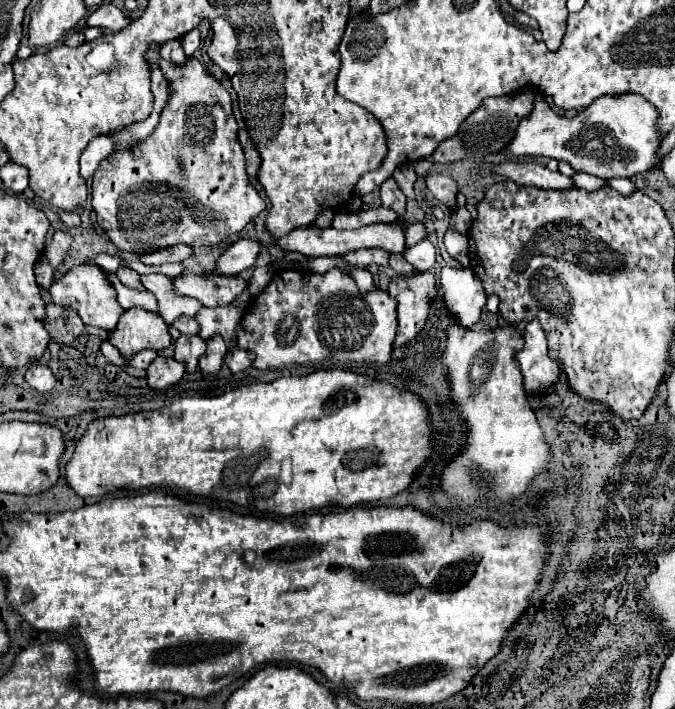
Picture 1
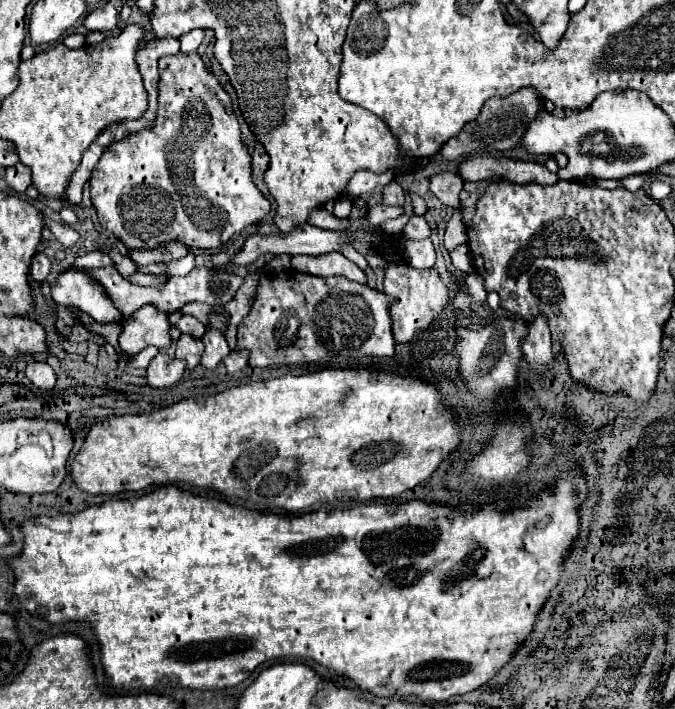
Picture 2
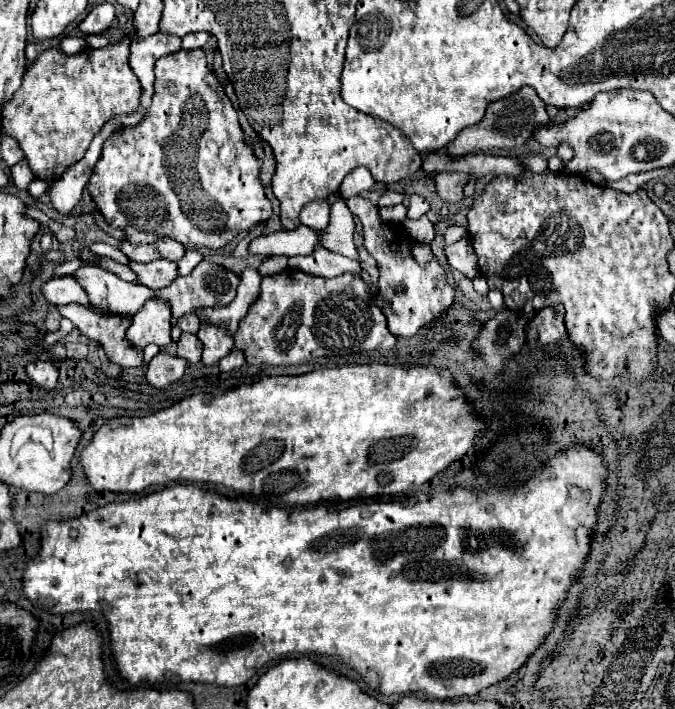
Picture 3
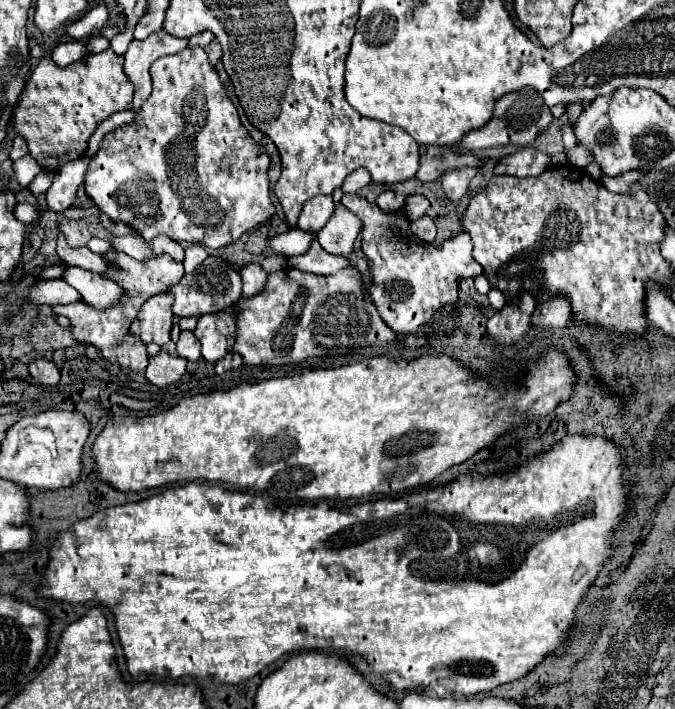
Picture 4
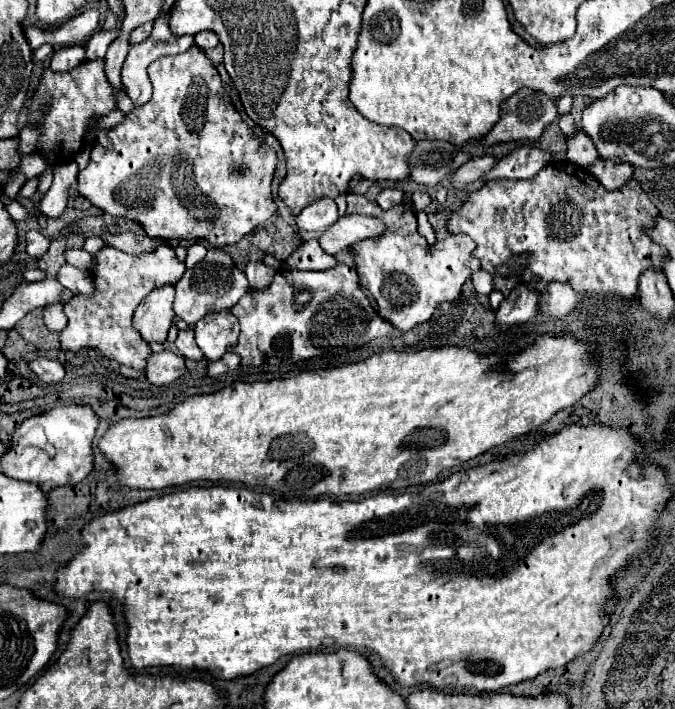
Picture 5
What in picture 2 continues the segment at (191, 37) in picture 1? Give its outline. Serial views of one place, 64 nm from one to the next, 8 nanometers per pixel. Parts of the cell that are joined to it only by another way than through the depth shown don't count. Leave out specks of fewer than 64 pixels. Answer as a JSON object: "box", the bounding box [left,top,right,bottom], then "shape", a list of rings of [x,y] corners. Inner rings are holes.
{"box":[180,30,204,52],"shape":[[[192,30],[192,32],[188,32],[188,34],[182,34],[182,38],[180,38],[180,44],[182,44],[182,52],[194,52],[198,46],[200,46],[200,42],[202,42],[202,38],[204,38],[204,32],[202,30]]]}

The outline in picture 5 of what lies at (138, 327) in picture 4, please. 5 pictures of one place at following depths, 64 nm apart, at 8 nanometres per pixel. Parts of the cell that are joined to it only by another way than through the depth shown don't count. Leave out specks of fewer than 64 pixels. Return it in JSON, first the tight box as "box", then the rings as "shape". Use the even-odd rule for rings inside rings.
{"box":[132,286,174,344],"shape":[[[174,286],[158,288],[146,296],[146,300],[134,312],[132,326],[140,332],[146,342],[164,344],[168,338],[168,330],[174,322]]]}

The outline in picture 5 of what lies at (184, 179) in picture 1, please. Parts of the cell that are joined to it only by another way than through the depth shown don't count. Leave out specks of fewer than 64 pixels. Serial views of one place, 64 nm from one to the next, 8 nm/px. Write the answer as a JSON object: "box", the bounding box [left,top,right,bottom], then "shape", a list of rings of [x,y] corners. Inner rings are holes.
{"box":[78,46,276,248],"shape":[[[190,46],[186,52],[176,54],[176,56],[164,56],[164,58],[154,60],[148,66],[148,74],[150,74],[150,82],[154,86],[152,100],[146,102],[142,108],[134,108],[132,112],[128,112],[124,122],[118,124],[116,128],[102,130],[98,134],[98,138],[96,138],[96,142],[92,146],[90,162],[78,174],[78,190],[80,190],[80,194],[86,200],[90,200],[94,206],[98,206],[100,210],[104,210],[104,212],[108,212],[112,216],[120,216],[120,218],[138,222],[150,238],[166,238],[166,240],[176,242],[176,244],[204,244],[206,248],[222,248],[226,244],[236,244],[242,236],[246,236],[252,230],[264,226],[264,222],[276,212],[276,204],[274,204],[272,190],[270,190],[272,174],[274,174],[274,166],[276,166],[274,150],[268,148],[260,138],[256,138],[254,132],[246,126],[242,116],[232,106],[230,96],[224,92],[218,70],[214,68],[214,64],[208,60],[208,56],[198,46]]]}

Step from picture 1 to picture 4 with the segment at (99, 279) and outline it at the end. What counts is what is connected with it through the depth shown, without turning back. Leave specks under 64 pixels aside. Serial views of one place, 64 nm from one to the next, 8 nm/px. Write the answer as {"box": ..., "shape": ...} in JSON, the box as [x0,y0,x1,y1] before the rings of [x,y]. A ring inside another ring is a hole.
{"box":[30,278,82,306],"shape":[[[62,278],[60,280],[40,280],[32,286],[32,292],[30,292],[32,304],[56,306],[56,304],[70,304],[76,300],[82,300],[80,292],[76,292],[76,288],[68,286]]]}

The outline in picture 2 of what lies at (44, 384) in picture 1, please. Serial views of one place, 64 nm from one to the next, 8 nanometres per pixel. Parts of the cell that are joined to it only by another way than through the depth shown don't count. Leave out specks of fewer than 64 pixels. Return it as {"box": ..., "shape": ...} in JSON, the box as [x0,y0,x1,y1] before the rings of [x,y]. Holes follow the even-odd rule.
{"box":[26,362,56,390],"shape":[[[32,362],[32,364],[28,364],[26,366],[26,376],[40,390],[52,390],[54,384],[56,384],[54,370],[46,362]]]}

